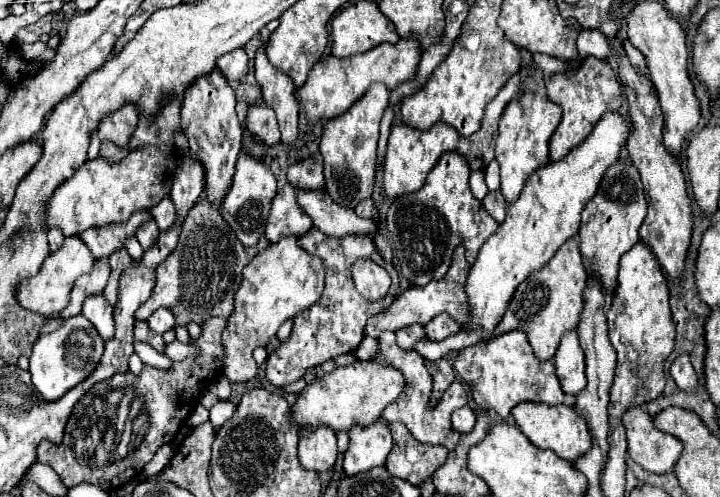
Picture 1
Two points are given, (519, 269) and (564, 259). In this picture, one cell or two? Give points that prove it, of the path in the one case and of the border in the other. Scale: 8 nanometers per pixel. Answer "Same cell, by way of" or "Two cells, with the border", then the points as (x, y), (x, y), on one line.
Two cells, with the border (488, 339), (496, 325), (500, 322), (500, 319), (504, 316), (517, 286), (522, 281), (525, 281), (531, 272), (541, 269), (546, 265), (553, 253)

